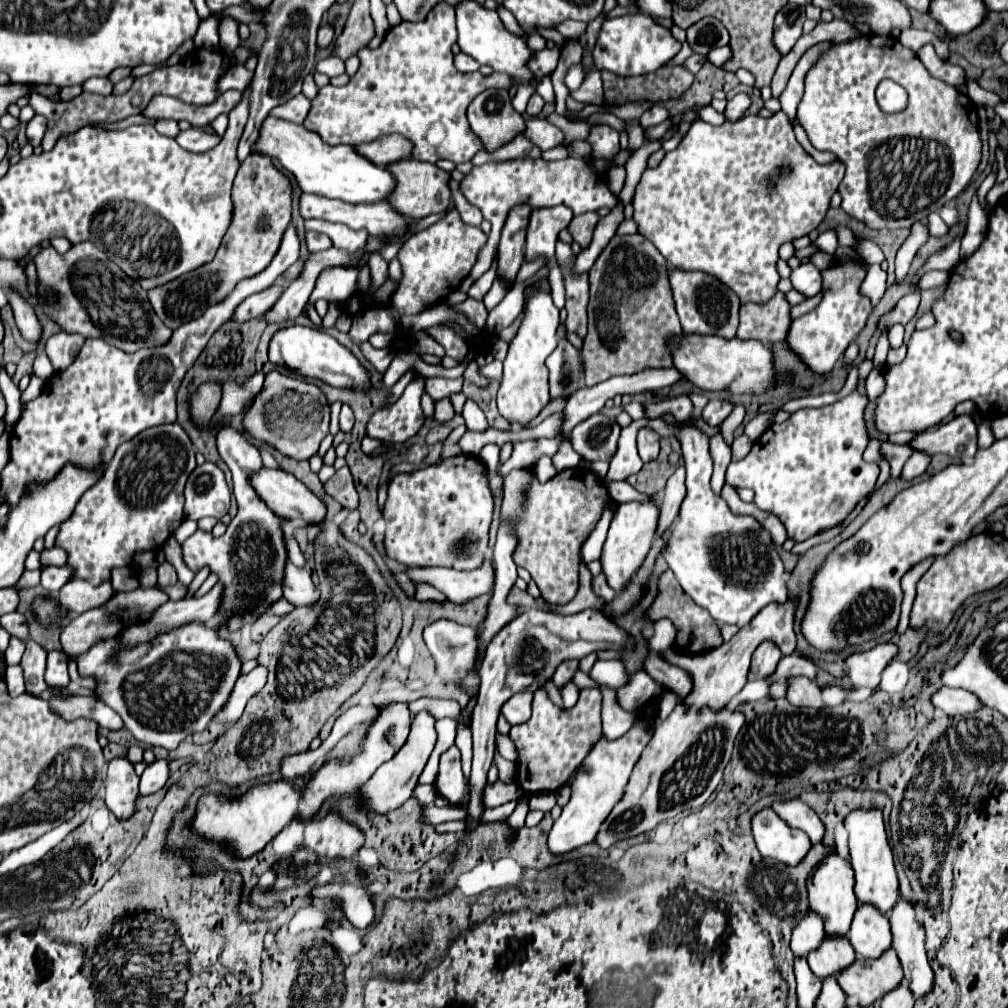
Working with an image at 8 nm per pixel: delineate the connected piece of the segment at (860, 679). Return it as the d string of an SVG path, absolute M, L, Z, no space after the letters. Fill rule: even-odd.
M889 643L889 645L877 645L871 651L855 653L847 657L845 663L849 667L849 679L853 681L855 687L877 689L881 683L883 671L897 657L897 653L899 653L899 647Z

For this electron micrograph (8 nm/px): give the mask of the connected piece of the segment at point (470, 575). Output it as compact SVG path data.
M489 557L485 559L483 567L475 571L429 567L429 569L407 569L405 573L413 583L427 583L439 589L455 605L463 605L479 595L489 593L493 585L493 569Z

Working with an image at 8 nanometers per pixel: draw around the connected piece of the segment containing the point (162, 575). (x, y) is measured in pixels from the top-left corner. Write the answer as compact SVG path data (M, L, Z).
M161 563L157 567L157 583L159 587L171 587L177 583L177 575L175 575L175 569L169 565L169 563Z

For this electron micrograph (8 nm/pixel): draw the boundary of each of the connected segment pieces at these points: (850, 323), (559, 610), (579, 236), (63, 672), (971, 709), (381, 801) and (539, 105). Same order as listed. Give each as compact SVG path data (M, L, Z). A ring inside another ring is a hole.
M835 263L831 269L823 271L823 301L807 315L795 319L789 329L787 343L793 347L797 355L817 373L829 373L837 359L845 353L849 343L857 339L861 329L865 327L865 321L871 313L871 303L867 297L859 293L859 285L865 277L865 269L853 263L841 265Z
M579 585L579 591L577 591L577 595L569 601L569 603L565 603L565 605L551 605L550 610L554 613L561 615L571 615L575 613L579 613L579 611L583 611L583 609L587 609L587 607L591 607L593 605L593 609L601 609L603 607L603 601L599 601L599 599L595 599L595 595L591 593L591 585Z
M583 213L581 217L573 217L573 221L567 227L573 241L577 241L581 247L587 247L591 243L591 235L597 221L599 221L597 213Z
M49 651L47 653L47 669L45 669L45 681L47 685L55 687L67 687L69 675L67 675L67 655L63 651Z
M943 687L939 693L935 693L933 705L937 709L943 709L947 715L969 715L969 713L977 713L983 707L977 695L953 687Z
M427 711L417 713L413 719L413 727L411 727L407 743L399 749L399 753L391 761L387 761L385 765L381 765L375 771L375 775L367 781L367 785L361 787L361 791L357 795L357 809L365 815L369 815L369 813L383 815L383 813L389 813L389 811L401 807L413 795L419 773L423 771L423 767L425 767L425 763L427 763L427 759L435 747L435 741L437 741L435 717L431 717Z
M533 93L533 97L531 97L531 99L529 99L529 103L527 103L527 115L531 115L531 117L539 115L539 113L541 113L541 109L543 109L543 105L545 105L543 97L541 97L539 93Z

